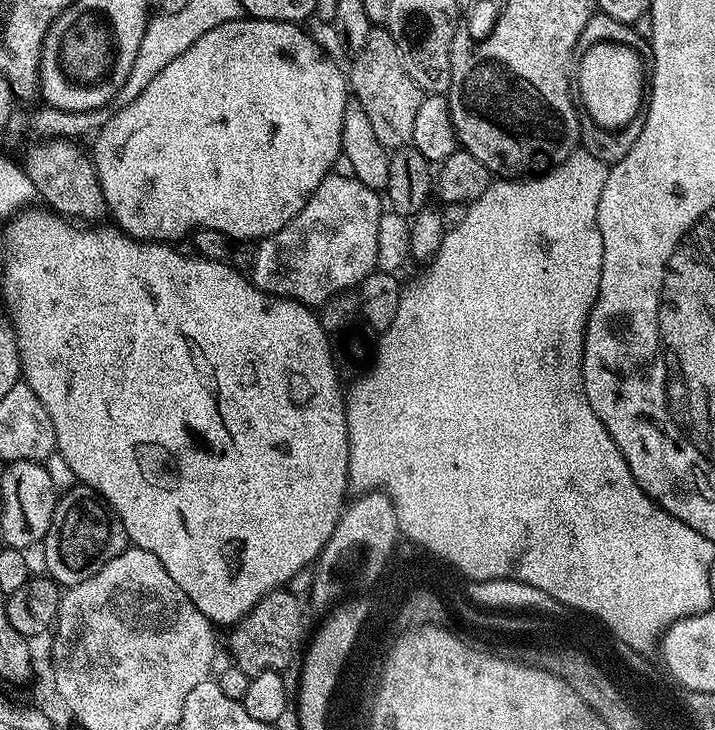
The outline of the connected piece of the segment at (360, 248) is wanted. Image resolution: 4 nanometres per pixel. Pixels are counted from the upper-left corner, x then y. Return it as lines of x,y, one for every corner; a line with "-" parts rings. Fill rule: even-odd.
333,174
325,176
322,183
319,184
308,196
307,200
304,201
300,213
298,213
286,227
282,230
278,230
275,236
267,236
264,240
257,243
257,257
254,259
254,264
250,269
250,279
252,283
257,284
264,292
288,296
291,300
299,300
301,304
307,304
309,306
320,306
336,292
355,289
371,272
377,271
378,222
382,215
380,200
382,204
382,196
377,189
366,186
362,182
358,182
356,177
342,178

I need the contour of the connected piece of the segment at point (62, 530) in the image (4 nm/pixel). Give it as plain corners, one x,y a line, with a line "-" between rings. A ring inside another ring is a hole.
73,486
57,499
50,530
43,538
47,575
57,585
71,586
86,582
106,562
118,558
130,541
119,516
97,496
92,488

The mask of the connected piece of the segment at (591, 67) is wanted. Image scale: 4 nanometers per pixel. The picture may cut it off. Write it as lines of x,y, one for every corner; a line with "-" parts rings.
609,42
605,44
589,44
587,47
583,49
584,57
579,57
578,60
578,68
580,64
580,73
575,73
574,76
574,84
575,87
578,89
578,100
579,103
582,105
583,111
590,117
590,119
598,125
600,128
604,128
607,132
619,132
621,130
628,130
631,129
631,124
634,123
635,125
637,121
641,119
642,116
642,109
645,107
646,104
646,64
644,68
644,64
640,61
640,56
635,47
629,46
627,44
611,44

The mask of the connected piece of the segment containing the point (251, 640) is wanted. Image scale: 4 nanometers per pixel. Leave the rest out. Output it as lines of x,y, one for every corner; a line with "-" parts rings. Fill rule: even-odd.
288,590
267,592
229,631
233,631
228,636
228,648
232,651
231,663
243,670
249,678
257,676
259,672
284,670
295,658
296,651
297,656
301,651
306,640
304,612
295,599
299,600

